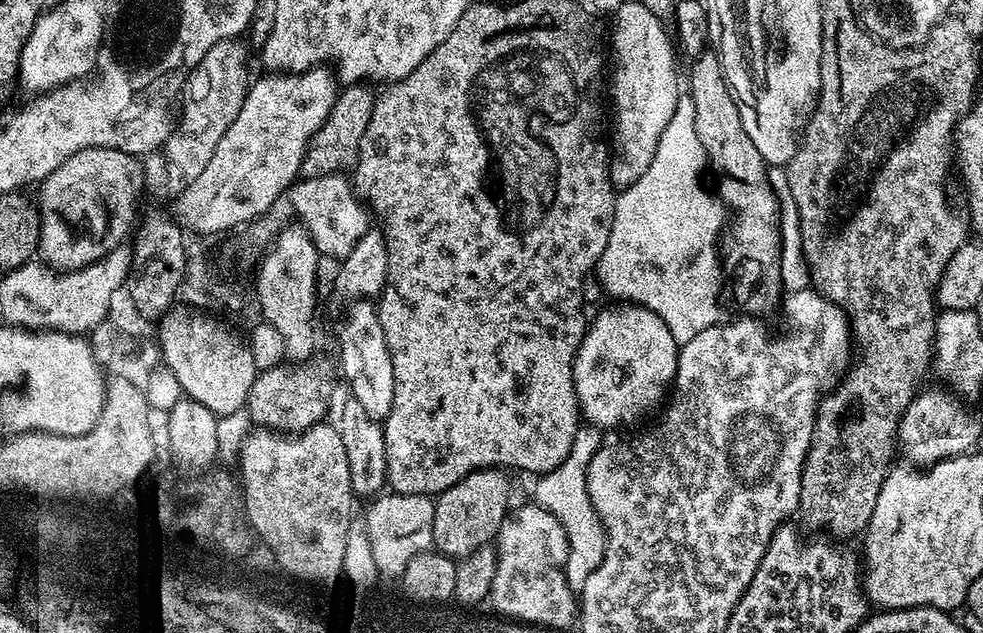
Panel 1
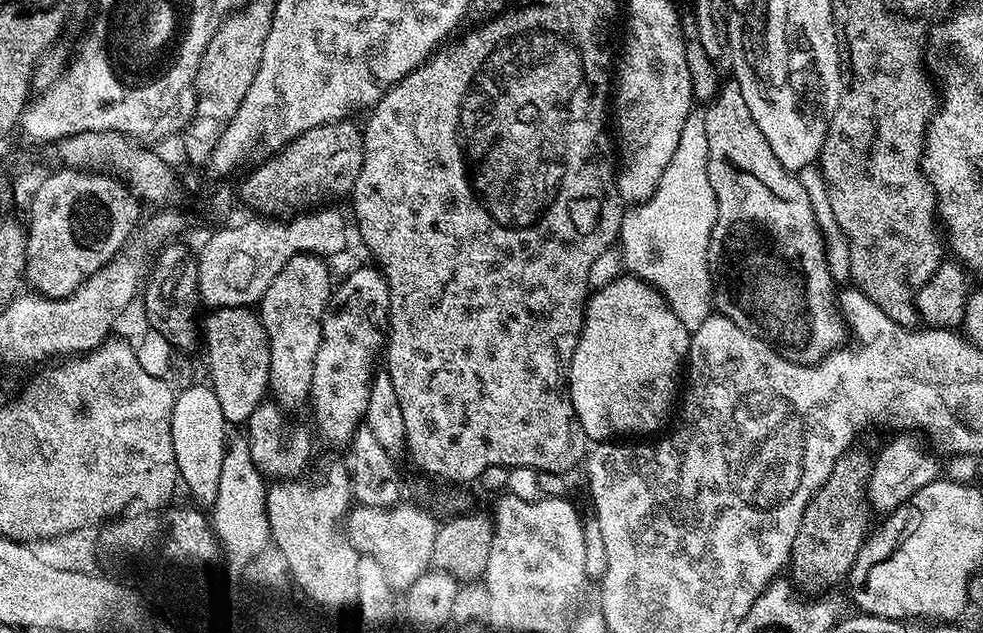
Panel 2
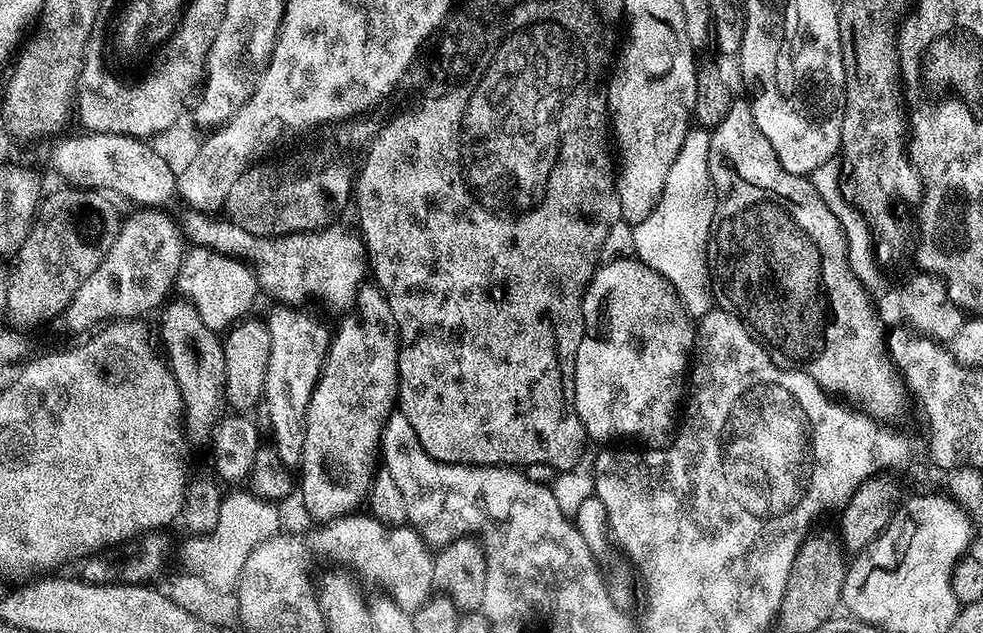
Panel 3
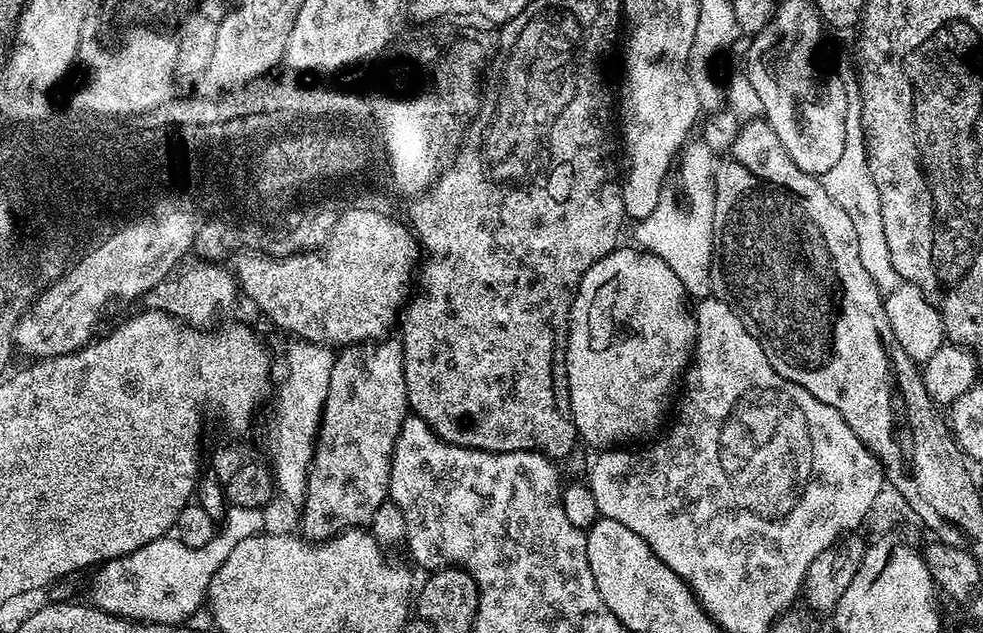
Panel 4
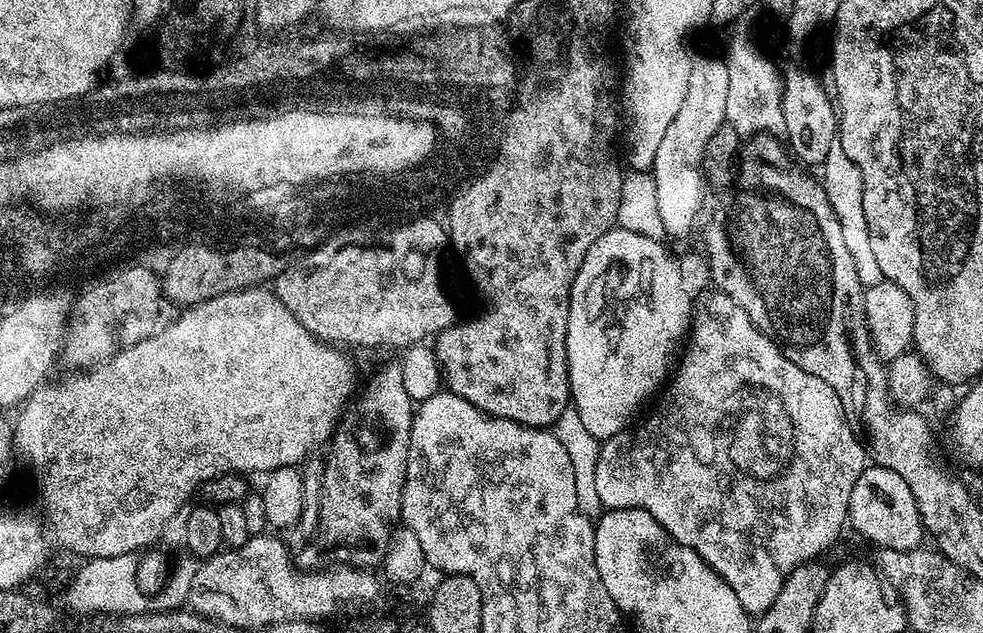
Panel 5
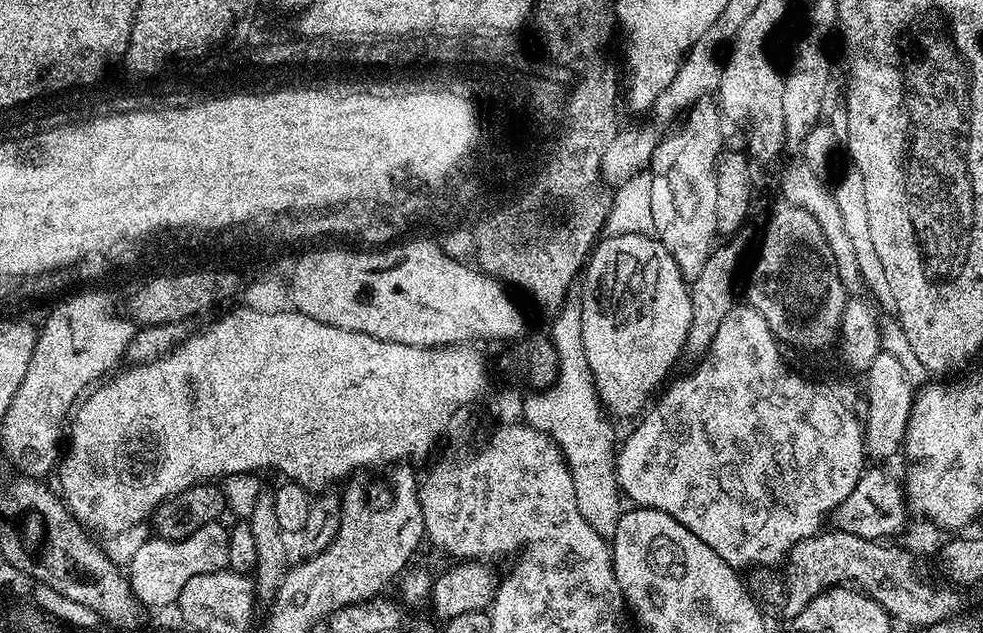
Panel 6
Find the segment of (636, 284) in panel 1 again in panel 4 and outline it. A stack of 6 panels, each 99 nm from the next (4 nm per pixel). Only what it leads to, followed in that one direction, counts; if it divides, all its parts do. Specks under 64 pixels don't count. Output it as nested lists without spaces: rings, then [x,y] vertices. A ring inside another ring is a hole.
[[[693,139],[683,149],[678,172],[679,168],[685,208],[671,194],[661,196],[658,206],[654,206],[654,214],[635,225],[635,243],[643,251],[662,258],[662,262],[666,262],[666,266],[670,266],[670,270],[678,274],[689,297],[708,298],[712,296],[712,223],[716,193],[716,164],[713,152],[702,139]]]

